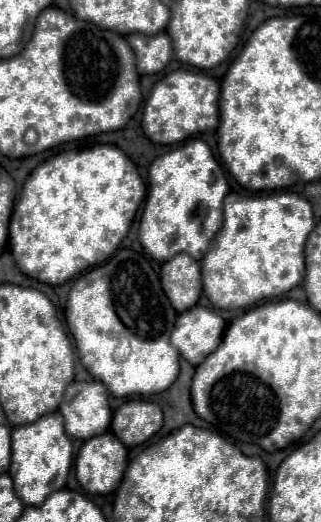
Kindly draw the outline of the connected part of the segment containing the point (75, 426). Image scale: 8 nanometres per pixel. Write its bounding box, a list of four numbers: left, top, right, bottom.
[59,381,111,439]

